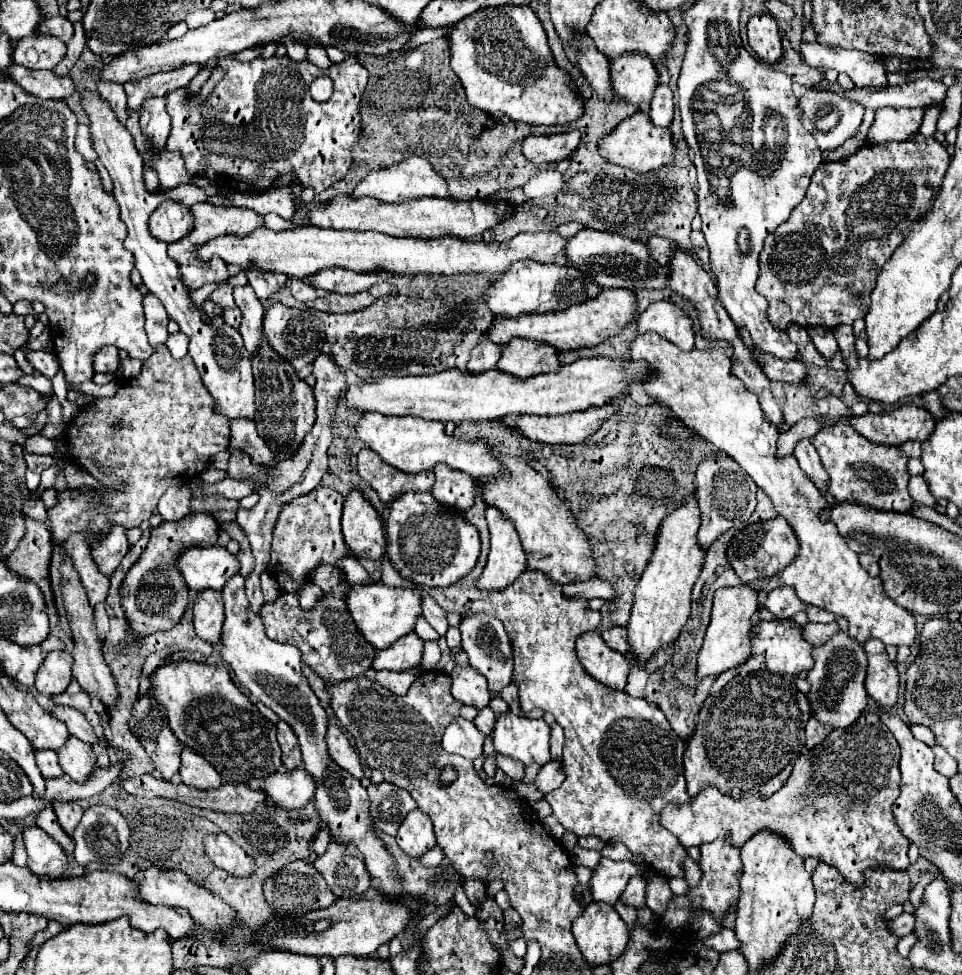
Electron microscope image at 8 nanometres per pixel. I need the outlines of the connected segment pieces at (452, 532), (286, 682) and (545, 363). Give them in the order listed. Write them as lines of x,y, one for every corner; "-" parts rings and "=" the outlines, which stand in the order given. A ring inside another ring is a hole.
404,493
386,505
382,515
388,539
386,555
404,579
424,587
448,587
474,569
480,557
478,529
456,509
440,505
432,493
=
242,575
232,577
226,587
222,589
222,599
224,599
224,627
222,627
222,649
220,657
222,661
232,669
234,679
254,695
254,699
262,701
266,707
270,707
280,719
284,719
296,733
300,747
302,747
302,757
304,757
304,767
312,777
316,779
316,807
322,815
324,821
328,821
330,829
334,835
344,837
354,841
356,849
364,855
366,869
372,879
380,881
380,891
388,897
402,895
402,885
396,879
396,865
392,855
386,851
386,847
380,843
380,839
370,831
372,817
368,813
370,799
366,789
360,785
356,777
340,769
328,755
324,735
326,735
326,725
328,717
310,689
302,667
300,667
300,651
288,643
278,643
268,639
262,619
252,613
248,599
244,595
244,579
=
512,339
502,351
496,369
514,377
534,377
540,373
558,371
558,351
546,343

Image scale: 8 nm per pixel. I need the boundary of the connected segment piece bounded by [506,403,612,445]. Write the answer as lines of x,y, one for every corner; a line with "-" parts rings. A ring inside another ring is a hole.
612,405
588,409
582,413
568,415
520,415
514,423
506,423
512,431
518,431
522,437
548,445
574,445
582,443
588,435
596,433
604,419
612,417

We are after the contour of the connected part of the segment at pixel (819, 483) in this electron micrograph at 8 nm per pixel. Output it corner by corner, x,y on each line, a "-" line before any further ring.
802,439
796,449
794,449
794,457
798,459
800,469
808,475
808,479
824,493
828,491
828,473
820,463
818,451
814,449
814,445
810,443
810,439

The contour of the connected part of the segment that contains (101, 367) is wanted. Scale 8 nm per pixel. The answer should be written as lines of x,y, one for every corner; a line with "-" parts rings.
104,347
100,353
96,353
94,359
94,373
116,373
118,369
118,349
116,347

